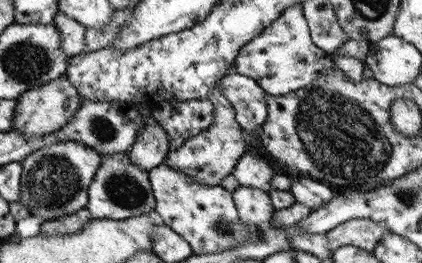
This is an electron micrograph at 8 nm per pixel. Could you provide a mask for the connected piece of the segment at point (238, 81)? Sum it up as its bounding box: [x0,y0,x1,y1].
[219,71,267,131]

